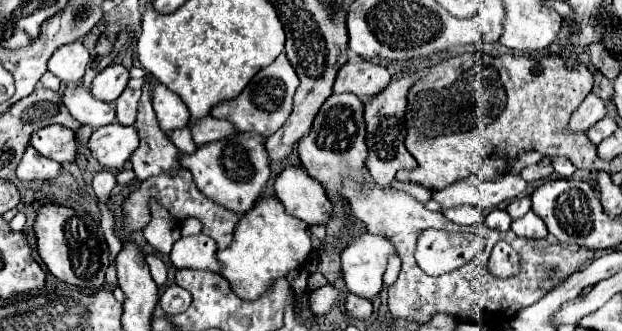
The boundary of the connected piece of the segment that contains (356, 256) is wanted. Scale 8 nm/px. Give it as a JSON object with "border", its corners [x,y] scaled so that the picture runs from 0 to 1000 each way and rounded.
{"border":[[[577,701],[548,755],[548,810],[561,882],[600,906],[616,870],[616,828],[625,773],[638,761],[619,713]]]}

